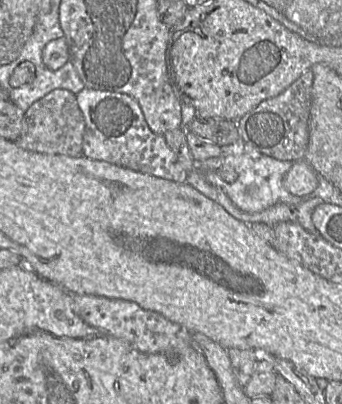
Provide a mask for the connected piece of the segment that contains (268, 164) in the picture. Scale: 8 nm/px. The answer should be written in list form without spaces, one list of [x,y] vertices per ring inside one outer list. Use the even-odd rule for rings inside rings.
[[[240,138],[231,145],[220,147],[222,151],[219,156],[196,162],[200,164],[218,160],[224,162],[224,165],[231,166],[225,176],[227,183],[221,180],[218,174],[216,175],[216,187],[224,191],[233,204],[242,211],[249,213],[260,212],[277,203],[297,206],[309,200],[315,191],[322,188],[323,177],[319,177],[318,186],[312,193],[305,196],[292,195],[284,188],[283,177],[296,161],[281,161],[265,155],[258,159],[249,158],[245,153],[245,143]]]

